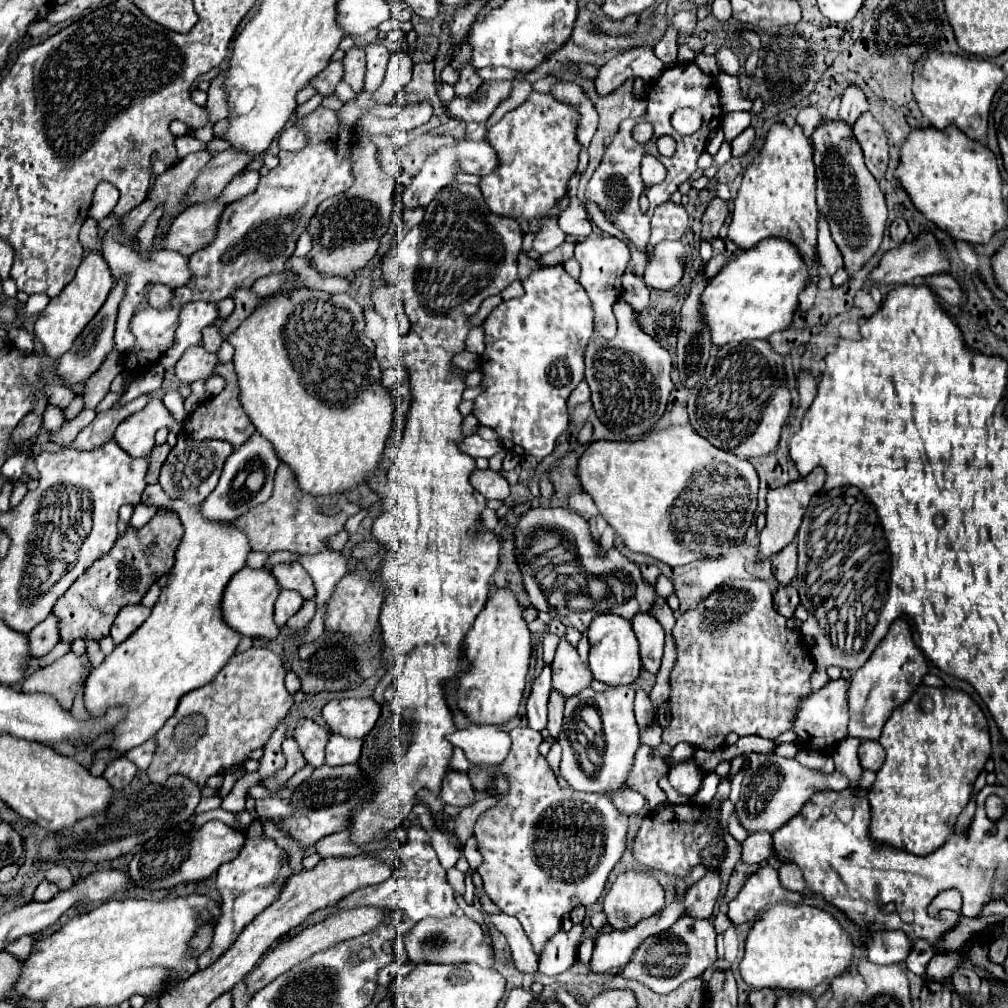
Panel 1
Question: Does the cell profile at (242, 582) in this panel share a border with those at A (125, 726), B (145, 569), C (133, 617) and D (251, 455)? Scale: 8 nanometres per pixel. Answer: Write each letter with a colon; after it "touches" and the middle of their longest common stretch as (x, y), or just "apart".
A: touches (221, 604)
B: apart
C: apart
D: apart

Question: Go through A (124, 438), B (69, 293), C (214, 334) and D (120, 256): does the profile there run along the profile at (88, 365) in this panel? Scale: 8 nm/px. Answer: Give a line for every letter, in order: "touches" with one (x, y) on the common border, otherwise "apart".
A: apart
B: touches (88, 321)
C: apart
D: touches (118, 307)

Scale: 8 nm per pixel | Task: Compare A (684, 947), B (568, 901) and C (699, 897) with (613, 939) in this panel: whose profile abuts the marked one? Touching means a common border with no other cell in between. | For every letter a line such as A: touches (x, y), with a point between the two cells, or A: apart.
A: touches (646, 938)
B: apart
C: touches (682, 906)

